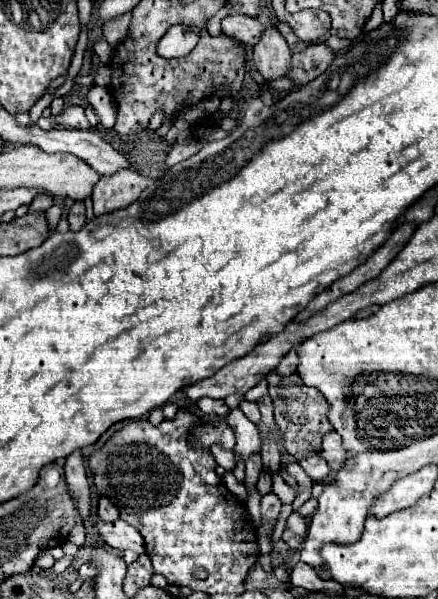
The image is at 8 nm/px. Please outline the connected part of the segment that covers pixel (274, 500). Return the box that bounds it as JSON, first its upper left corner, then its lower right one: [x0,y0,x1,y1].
[258,494,280,534]

